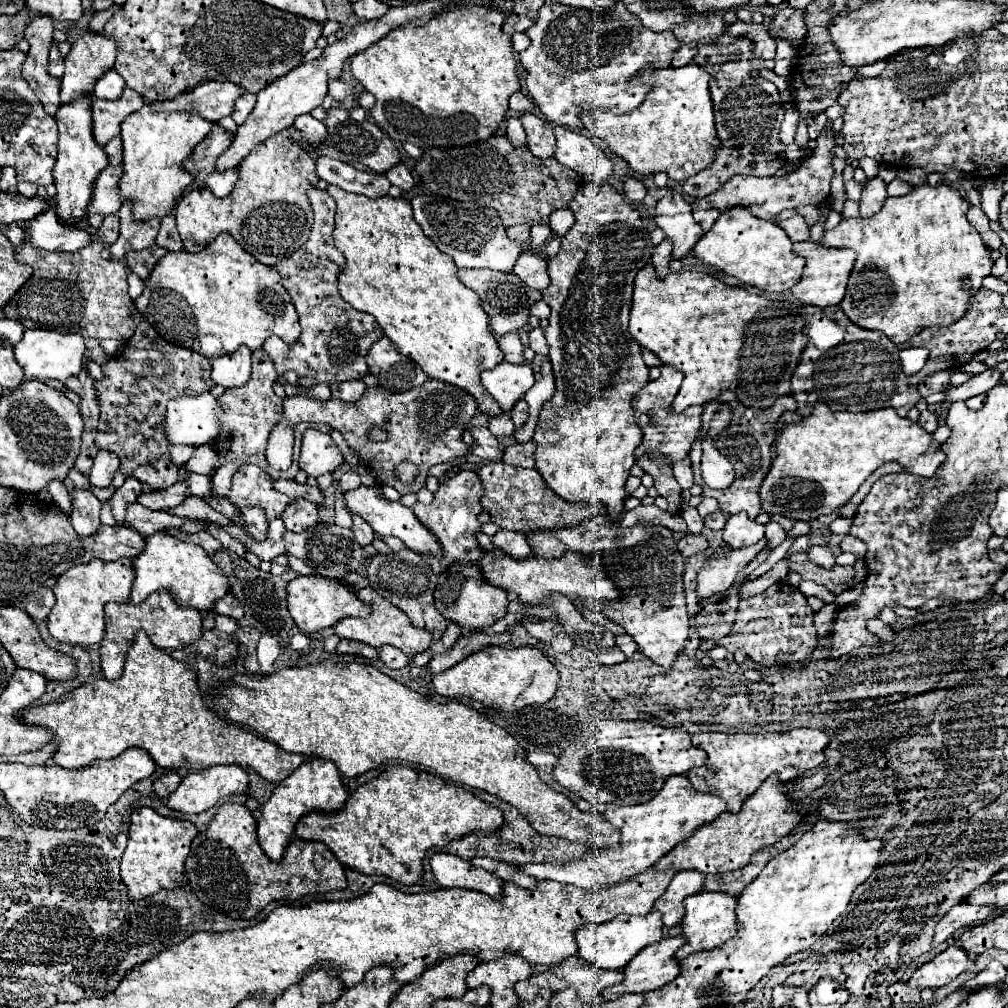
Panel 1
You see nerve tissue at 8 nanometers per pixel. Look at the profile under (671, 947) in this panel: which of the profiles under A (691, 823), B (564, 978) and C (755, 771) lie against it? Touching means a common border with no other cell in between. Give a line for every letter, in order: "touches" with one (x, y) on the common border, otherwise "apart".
A: apart
B: touches (610, 986)
C: apart

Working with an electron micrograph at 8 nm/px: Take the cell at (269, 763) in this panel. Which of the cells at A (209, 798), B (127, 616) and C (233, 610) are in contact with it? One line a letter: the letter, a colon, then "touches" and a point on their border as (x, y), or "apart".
A: touches (217, 765)
B: touches (130, 648)
C: apart

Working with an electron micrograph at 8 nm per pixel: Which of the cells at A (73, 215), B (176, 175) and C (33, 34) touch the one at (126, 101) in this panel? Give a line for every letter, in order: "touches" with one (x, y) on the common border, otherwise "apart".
A: touches (91, 126)
B: touches (129, 115)
C: apart

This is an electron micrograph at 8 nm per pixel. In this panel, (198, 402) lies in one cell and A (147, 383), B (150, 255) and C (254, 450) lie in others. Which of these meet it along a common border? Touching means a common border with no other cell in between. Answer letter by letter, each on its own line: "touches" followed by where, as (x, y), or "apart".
A: touches (165, 409)
B: apart
C: touches (218, 418)

